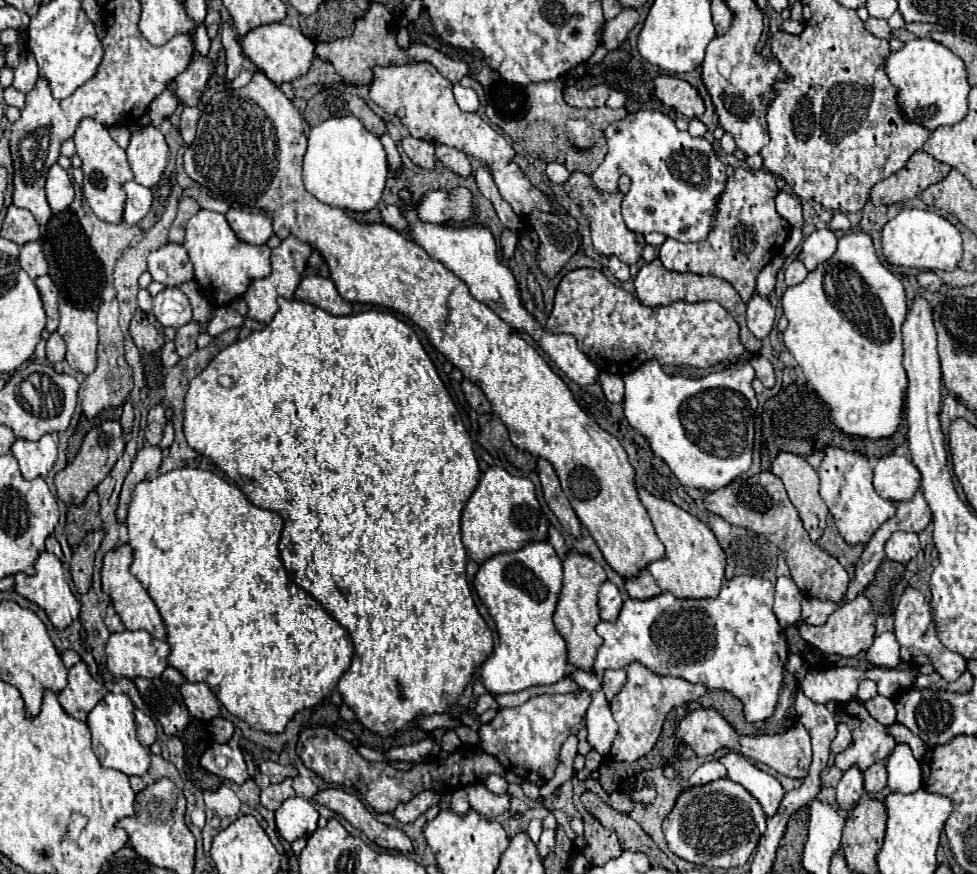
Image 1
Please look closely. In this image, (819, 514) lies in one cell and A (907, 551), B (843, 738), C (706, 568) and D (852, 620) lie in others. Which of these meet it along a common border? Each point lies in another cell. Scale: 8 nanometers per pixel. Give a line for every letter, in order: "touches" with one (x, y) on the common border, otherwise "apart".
A: apart
B: apart
C: apart
D: apart

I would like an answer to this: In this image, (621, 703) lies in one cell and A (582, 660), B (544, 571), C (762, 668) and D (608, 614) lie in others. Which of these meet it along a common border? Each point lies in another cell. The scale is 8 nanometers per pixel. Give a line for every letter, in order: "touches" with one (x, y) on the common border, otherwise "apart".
A: apart
B: touches (616, 730)
C: touches (676, 676)
D: apart

